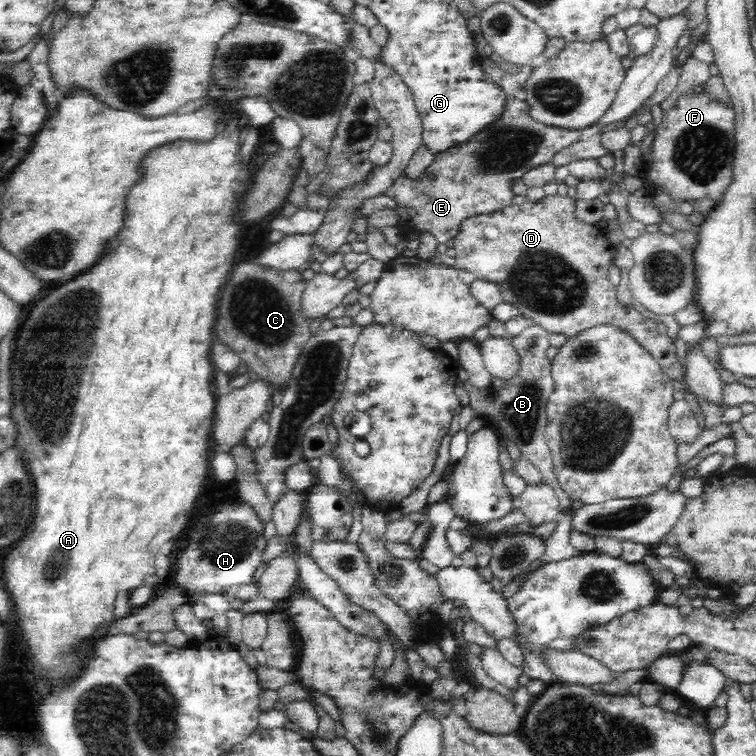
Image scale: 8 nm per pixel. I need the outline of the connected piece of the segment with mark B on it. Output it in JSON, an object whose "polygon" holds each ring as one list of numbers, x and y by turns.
{"polygon":[[532,323,510,338,519,361,517,371,507,379,502,379,502,386,492,393,492,402,484,402,484,414,490,416,495,428,503,439,510,439,520,449,520,452,530,463,540,471,542,482,548,484,562,502,560,512,574,511,571,508,571,499,563,492,559,481,554,474,554,461,551,450,543,437,547,425,547,400,554,392,554,379,551,373,551,360,546,357,546,350,550,346,550,333,539,324]]}

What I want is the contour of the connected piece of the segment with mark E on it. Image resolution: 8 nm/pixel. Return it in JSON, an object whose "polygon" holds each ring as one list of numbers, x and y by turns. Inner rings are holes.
{"polygon":[[507,97,501,115,493,123,470,140,438,152,419,177,412,179,402,172,383,195,394,201,396,226,402,235,416,230,418,234,433,236,437,244,444,244,457,235,463,220,512,205,514,180,537,165,552,162,554,154,579,140,579,131,540,124,528,114,525,101]]}

